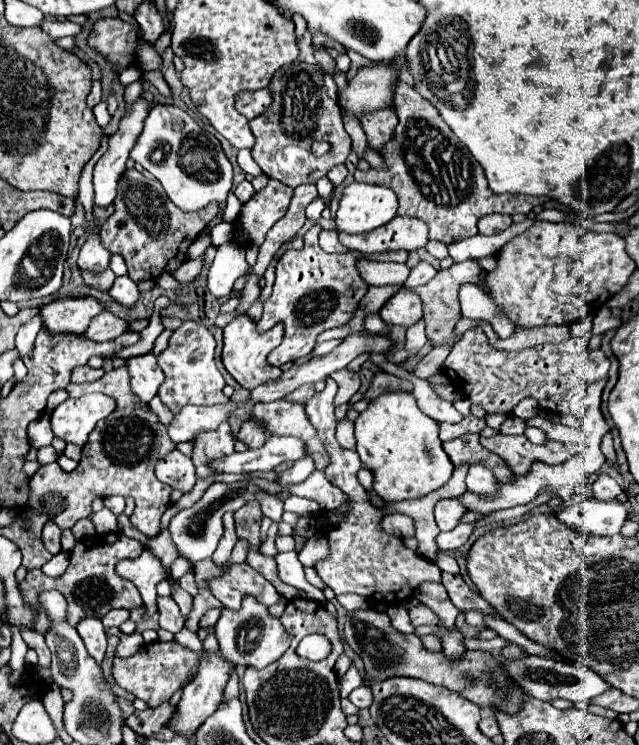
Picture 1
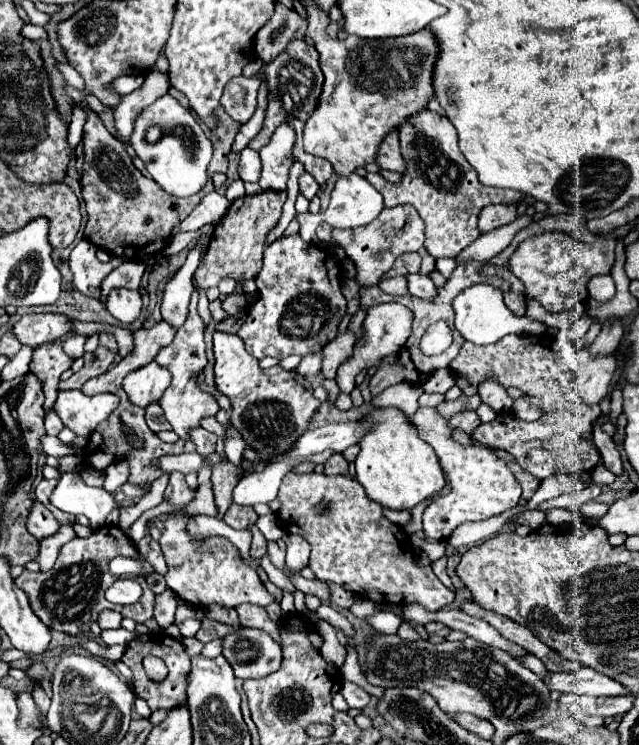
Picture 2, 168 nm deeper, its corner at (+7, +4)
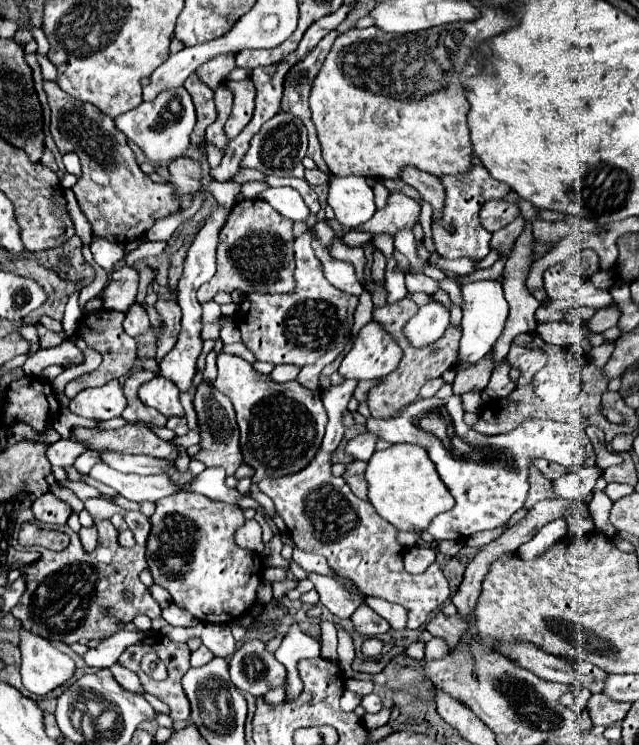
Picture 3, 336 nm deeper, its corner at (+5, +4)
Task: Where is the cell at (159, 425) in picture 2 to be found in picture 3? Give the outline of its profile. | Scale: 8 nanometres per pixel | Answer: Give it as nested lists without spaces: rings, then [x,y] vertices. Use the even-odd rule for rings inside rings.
[[[172,417],[172,419],[168,419],[166,427],[168,427],[168,429],[172,429],[172,431],[174,431],[178,437],[188,433],[188,423],[186,423],[186,419],[184,419],[184,417],[176,417],[176,419]]]

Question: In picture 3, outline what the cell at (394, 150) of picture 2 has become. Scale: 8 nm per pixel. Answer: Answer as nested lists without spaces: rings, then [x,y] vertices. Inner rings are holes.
[[[414,167],[404,169],[402,181],[412,185],[422,195],[422,199],[432,205],[432,211],[434,211],[432,221],[438,221],[442,217],[442,209],[444,209],[442,205],[444,205],[444,197],[446,197],[442,181],[430,173],[424,173],[424,171],[414,169]]]

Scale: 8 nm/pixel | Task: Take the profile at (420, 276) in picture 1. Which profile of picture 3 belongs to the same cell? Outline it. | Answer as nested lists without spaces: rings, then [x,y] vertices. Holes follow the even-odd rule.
[[[440,303],[420,307],[420,311],[406,323],[404,337],[414,347],[426,347],[436,343],[448,329],[450,313]]]

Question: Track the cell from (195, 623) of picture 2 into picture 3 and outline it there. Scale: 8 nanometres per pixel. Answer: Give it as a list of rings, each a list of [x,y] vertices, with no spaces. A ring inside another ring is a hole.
[[[168,605],[166,609],[162,609],[162,617],[170,625],[180,625],[180,627],[192,627],[196,623],[196,619],[186,609],[176,607],[176,605]]]

